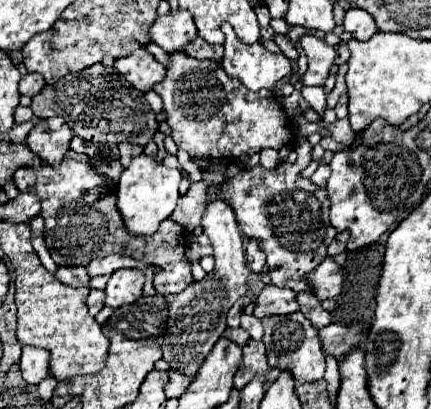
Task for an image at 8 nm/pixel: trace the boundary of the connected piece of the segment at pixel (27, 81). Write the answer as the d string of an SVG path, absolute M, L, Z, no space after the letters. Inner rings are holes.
M26 73L22 79L20 79L20 93L22 95L36 95L42 87L44 87L44 77L40 77L40 73Z

